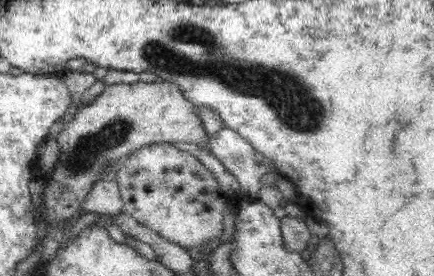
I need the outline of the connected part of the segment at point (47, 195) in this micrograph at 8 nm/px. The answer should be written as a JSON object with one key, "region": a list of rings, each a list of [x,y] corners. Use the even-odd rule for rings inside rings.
{"region":[[[160,79],[154,83],[144,83],[138,80],[133,84],[119,83],[116,85],[106,86],[105,90],[96,96],[93,101],[88,104],[83,104],[83,106],[78,109],[72,119],[63,125],[61,132],[55,138],[58,151],[56,151],[56,159],[54,159],[54,169],[52,169],[52,173],[50,173],[50,175],[42,177],[43,184],[40,201],[36,203],[30,199],[30,203],[32,203],[32,219],[34,219],[36,227],[44,224],[45,229],[48,229],[54,222],[62,223],[63,221],[71,218],[72,215],[81,208],[81,205],[83,204],[85,197],[90,193],[92,186],[100,179],[107,179],[106,175],[110,173],[111,168],[118,165],[120,161],[129,158],[137,149],[152,144],[173,144],[178,143],[178,141],[181,141],[182,143],[196,143],[196,145],[200,145],[200,147],[210,146],[208,134],[204,131],[204,128],[202,128],[202,124],[198,122],[198,112],[195,112],[196,109],[197,108],[194,104],[184,97],[183,92],[180,91],[178,85],[172,83],[171,81]]]}

